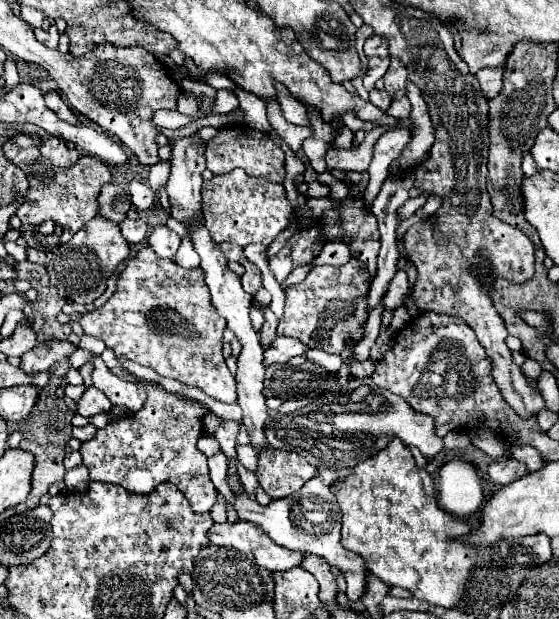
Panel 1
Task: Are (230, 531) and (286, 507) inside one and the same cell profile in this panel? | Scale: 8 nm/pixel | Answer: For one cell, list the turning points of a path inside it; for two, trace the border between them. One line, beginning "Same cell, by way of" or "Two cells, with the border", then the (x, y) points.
Two cells, with the border (239, 521), (253, 523), (261, 528), (266, 535), (269, 535), (270, 539), (274, 540), (277, 544), (285, 546), (289, 550), (303, 553)

